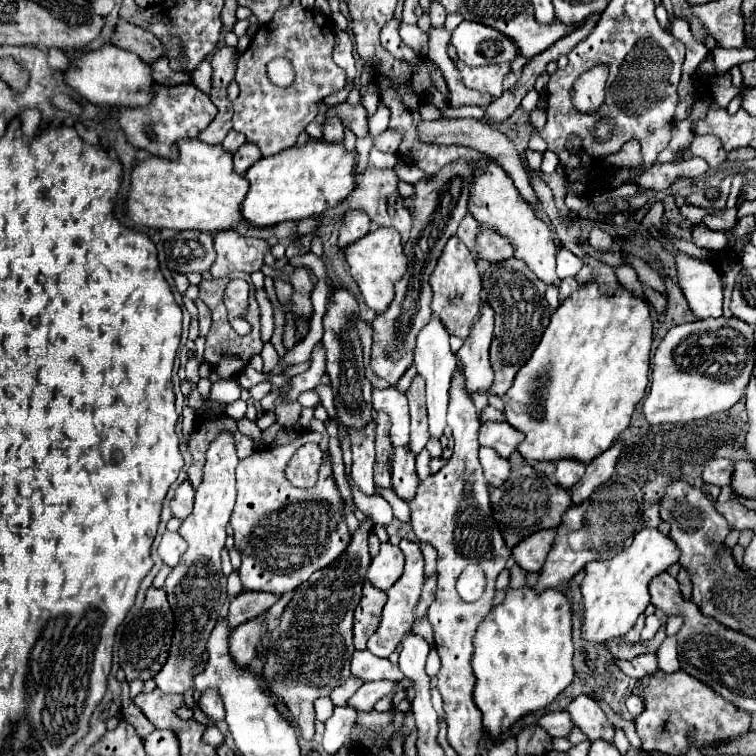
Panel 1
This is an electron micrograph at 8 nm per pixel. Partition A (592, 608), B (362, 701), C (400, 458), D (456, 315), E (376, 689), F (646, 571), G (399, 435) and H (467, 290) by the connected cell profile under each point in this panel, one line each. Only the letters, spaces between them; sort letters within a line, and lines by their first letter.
A F
B E
C
D H
G

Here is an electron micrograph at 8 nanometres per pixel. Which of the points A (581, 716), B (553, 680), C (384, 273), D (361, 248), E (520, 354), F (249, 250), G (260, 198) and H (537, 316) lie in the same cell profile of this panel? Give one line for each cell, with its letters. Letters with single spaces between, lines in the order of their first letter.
A
B
C D
E H
F
G

